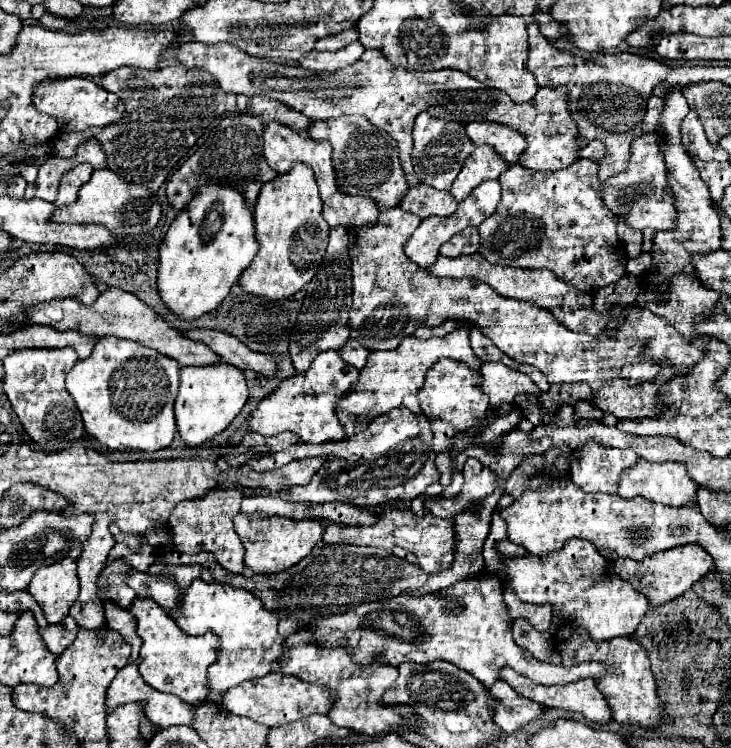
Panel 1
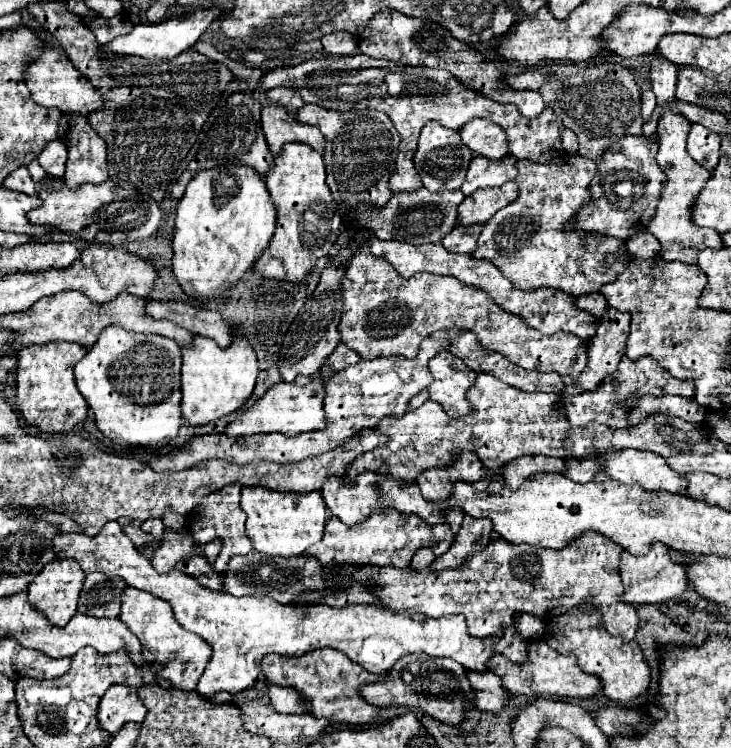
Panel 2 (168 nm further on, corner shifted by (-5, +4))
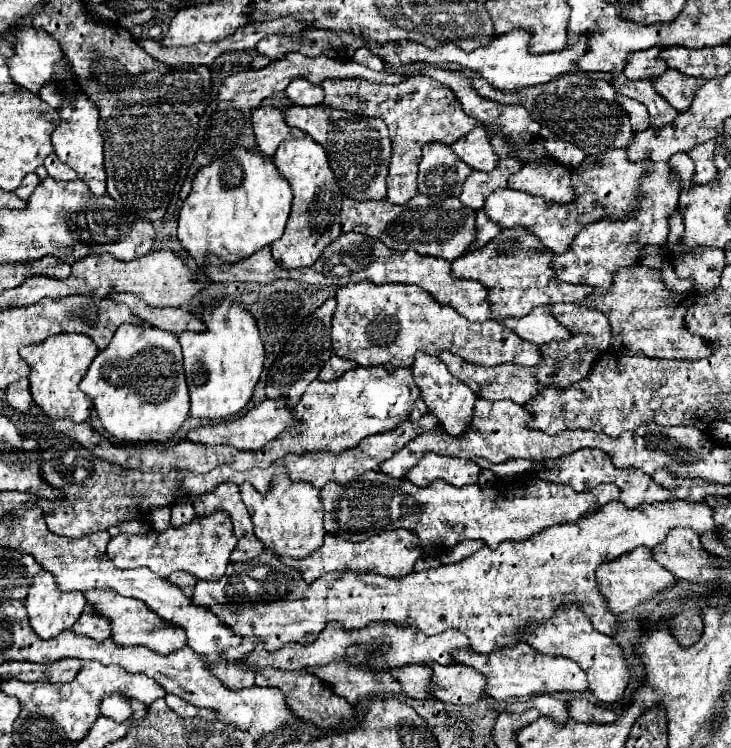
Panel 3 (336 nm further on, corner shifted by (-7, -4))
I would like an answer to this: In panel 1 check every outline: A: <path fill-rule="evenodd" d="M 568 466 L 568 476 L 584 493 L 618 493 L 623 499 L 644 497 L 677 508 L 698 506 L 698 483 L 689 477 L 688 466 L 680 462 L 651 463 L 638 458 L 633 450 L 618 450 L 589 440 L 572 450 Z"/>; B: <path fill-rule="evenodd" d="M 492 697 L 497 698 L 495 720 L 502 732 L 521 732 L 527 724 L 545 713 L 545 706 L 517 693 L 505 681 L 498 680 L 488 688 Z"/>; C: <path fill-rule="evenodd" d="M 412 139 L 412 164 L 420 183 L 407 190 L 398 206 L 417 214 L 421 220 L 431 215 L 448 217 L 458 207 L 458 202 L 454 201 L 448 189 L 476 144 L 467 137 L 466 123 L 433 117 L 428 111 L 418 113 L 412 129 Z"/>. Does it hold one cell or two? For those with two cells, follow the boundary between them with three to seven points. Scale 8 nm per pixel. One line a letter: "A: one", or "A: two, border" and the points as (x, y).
A: two, border (640, 459), (620, 475), (618, 492)
B: one
C: two, border (420, 182), (429, 187), (447, 190)

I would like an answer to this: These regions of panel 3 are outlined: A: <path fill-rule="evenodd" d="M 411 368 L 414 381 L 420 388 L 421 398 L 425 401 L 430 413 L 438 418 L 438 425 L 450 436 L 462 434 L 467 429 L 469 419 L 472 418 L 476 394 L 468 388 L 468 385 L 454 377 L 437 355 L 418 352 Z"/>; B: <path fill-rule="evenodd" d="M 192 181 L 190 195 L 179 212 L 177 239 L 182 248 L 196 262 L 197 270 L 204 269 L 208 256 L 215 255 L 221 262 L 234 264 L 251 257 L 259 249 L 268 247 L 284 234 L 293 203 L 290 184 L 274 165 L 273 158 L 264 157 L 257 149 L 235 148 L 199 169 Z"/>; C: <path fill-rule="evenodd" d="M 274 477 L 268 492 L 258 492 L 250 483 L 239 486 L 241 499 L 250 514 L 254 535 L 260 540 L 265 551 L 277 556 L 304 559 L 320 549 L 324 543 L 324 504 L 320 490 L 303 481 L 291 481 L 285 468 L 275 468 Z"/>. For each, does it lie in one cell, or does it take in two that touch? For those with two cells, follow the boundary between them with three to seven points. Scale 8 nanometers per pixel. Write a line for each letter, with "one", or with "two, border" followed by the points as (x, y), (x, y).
A: one
B: one
C: one

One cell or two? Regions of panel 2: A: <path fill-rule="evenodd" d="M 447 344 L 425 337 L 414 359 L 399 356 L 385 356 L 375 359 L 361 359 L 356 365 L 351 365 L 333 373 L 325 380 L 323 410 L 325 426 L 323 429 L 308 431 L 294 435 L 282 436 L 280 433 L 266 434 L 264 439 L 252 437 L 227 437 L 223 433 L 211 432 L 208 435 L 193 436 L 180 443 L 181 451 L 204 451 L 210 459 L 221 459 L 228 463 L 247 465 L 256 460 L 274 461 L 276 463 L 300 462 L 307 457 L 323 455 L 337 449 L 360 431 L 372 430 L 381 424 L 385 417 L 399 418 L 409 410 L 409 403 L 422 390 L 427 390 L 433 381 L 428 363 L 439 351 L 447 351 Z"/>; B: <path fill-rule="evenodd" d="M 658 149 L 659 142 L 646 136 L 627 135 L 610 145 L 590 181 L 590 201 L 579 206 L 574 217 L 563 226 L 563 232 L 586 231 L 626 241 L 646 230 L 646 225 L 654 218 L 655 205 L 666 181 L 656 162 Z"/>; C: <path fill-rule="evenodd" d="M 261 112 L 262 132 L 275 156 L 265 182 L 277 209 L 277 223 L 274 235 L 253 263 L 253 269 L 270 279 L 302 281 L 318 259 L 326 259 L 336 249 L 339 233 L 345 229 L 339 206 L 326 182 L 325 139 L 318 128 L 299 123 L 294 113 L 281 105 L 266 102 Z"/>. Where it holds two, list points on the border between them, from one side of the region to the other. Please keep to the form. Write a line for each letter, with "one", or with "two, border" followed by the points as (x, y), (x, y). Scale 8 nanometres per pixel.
A: one
B: one
C: two, border (322, 154), (305, 142), (288, 142), (276, 156)

